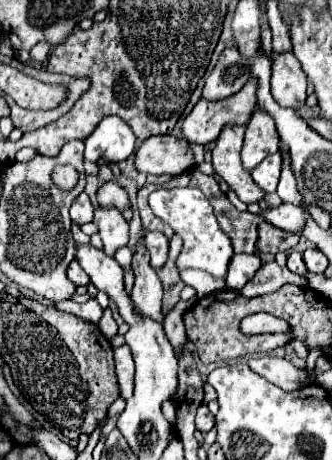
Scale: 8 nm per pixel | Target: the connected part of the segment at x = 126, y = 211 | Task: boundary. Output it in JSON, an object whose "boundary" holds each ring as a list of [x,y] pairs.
{"boundary":[[[110,180],[110,182],[106,182],[106,184],[100,186],[100,190],[98,190],[98,204],[100,204],[100,206],[116,206],[116,208],[124,214],[126,220],[132,218],[132,208],[130,208],[128,194],[126,194],[126,190],[124,190],[118,182],[114,182],[114,180]]]}

